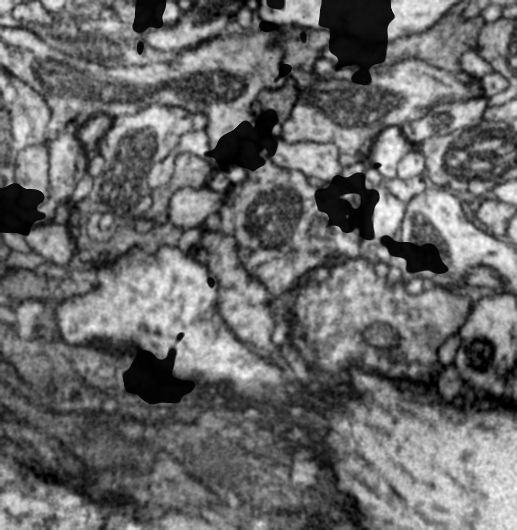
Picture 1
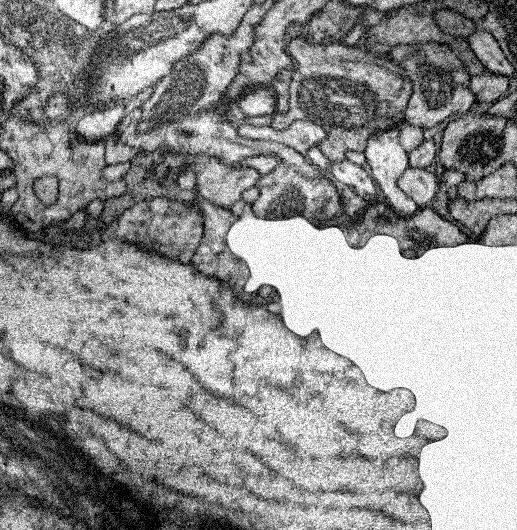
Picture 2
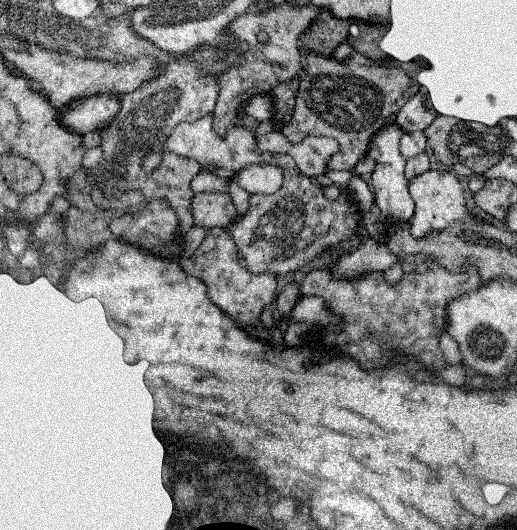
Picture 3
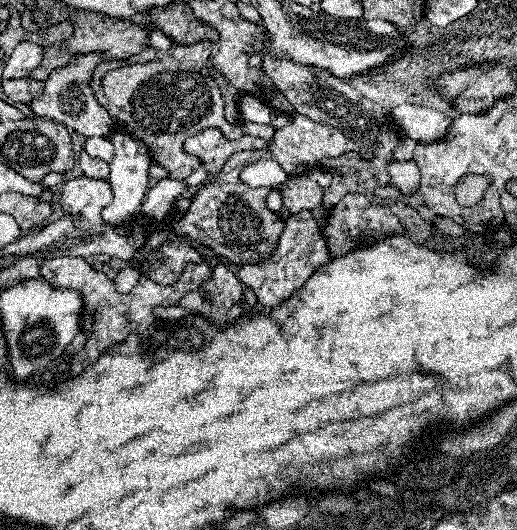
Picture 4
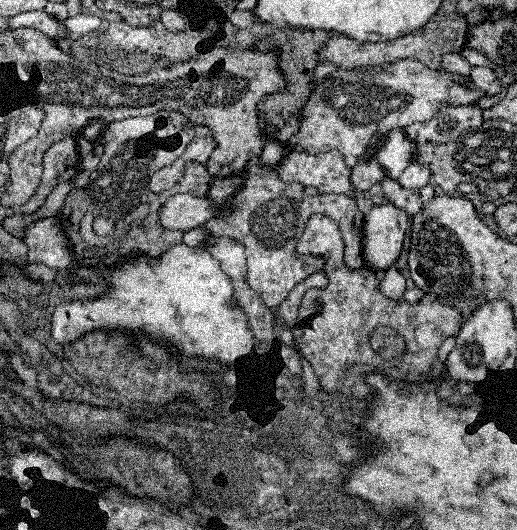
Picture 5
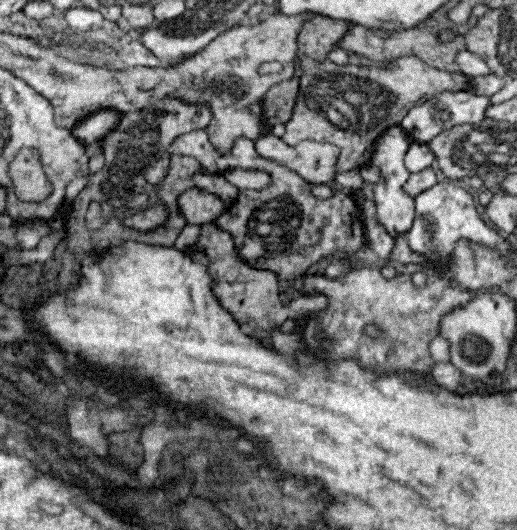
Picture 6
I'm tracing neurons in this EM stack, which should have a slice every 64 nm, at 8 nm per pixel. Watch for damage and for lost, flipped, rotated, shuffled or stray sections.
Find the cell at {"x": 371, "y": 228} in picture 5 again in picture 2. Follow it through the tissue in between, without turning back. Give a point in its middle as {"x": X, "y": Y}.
{"x": 388, "y": 160}

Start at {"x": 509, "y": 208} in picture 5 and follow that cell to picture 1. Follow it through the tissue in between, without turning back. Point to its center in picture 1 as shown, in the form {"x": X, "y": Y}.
{"x": 494, "y": 214}

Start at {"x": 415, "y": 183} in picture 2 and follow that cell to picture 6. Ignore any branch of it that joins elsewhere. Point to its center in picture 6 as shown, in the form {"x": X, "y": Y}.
{"x": 444, "y": 215}

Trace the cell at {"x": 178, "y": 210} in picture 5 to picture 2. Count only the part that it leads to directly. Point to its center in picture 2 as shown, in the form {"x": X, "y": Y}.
{"x": 217, "y": 184}

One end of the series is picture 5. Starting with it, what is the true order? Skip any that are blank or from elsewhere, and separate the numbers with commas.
5, 1, 6, 3, 4, 2

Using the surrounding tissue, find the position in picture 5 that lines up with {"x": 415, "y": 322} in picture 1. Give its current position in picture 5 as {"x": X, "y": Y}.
{"x": 412, "y": 323}

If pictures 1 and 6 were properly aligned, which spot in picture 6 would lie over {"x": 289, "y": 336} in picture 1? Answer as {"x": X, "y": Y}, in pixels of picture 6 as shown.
{"x": 295, "y": 332}

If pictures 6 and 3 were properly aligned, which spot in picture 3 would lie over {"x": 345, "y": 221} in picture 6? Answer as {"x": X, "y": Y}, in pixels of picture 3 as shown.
{"x": 347, "y": 218}

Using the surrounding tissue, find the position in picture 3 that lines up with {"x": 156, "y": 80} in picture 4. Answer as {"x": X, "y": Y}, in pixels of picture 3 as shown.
{"x": 354, "y": 81}

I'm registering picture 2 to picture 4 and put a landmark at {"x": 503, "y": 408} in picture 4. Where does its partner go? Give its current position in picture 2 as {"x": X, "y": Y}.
{"x": 21, "y": 403}

